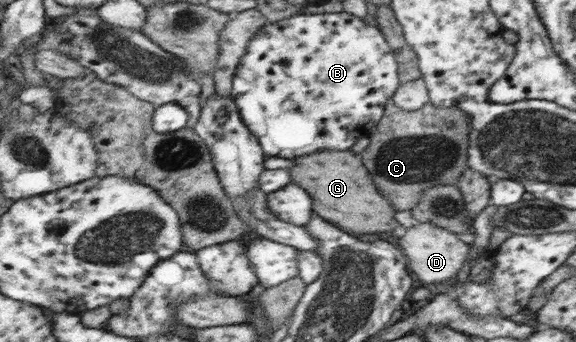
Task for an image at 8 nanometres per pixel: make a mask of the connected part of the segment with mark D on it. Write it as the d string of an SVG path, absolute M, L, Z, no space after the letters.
M430 223L412 224L403 229L398 244L409 256L409 266L416 277L424 284L436 283L441 287L456 281L458 273L470 255L469 241L453 231Z

